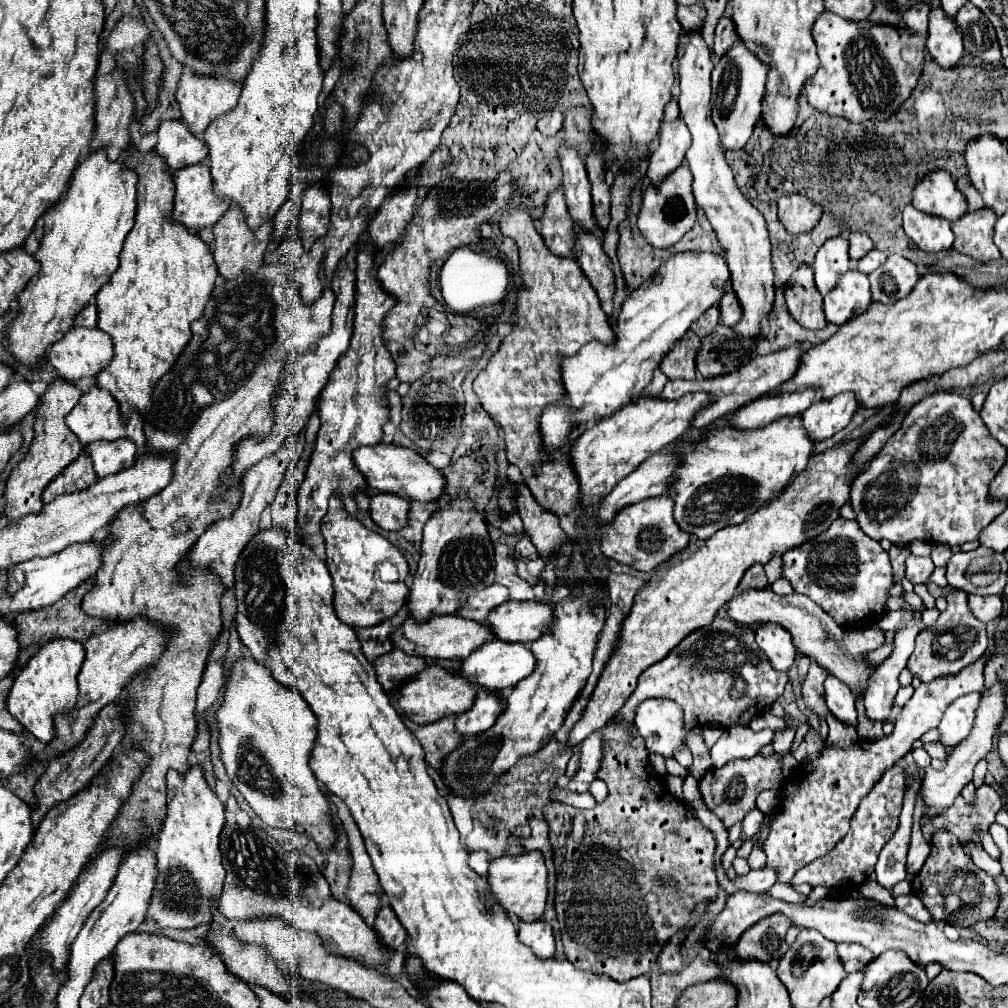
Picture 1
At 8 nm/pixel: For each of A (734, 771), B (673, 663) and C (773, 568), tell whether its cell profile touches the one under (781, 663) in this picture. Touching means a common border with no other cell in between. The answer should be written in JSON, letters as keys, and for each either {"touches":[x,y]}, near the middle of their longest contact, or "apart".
{"A":"apart","B":{"touches":[765,656]},"C":"apart"}

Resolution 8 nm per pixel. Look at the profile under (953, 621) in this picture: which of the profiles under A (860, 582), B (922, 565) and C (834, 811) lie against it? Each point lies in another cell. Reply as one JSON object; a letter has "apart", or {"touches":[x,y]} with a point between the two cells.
{"A":"apart","B":"apart","C":{"touches":[957,673]}}

